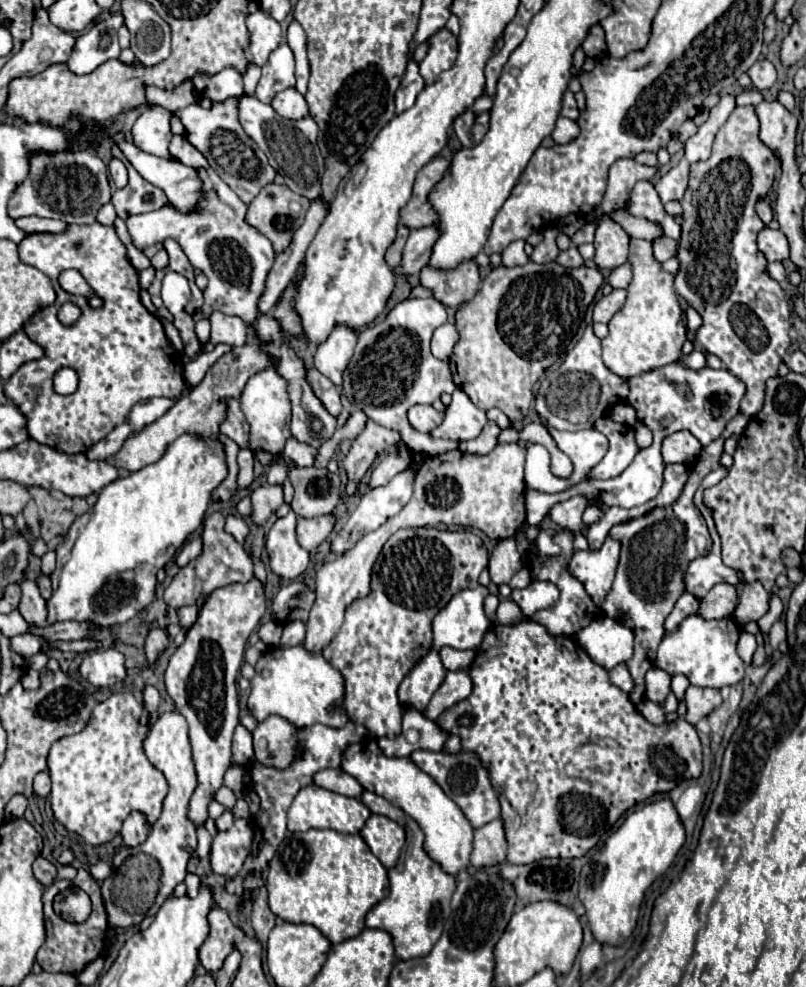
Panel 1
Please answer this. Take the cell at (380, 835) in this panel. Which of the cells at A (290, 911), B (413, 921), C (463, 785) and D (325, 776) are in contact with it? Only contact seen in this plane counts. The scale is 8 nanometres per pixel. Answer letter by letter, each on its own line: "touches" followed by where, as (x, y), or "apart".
A: touches (372, 852)
B: touches (392, 820)
C: apart
D: apart

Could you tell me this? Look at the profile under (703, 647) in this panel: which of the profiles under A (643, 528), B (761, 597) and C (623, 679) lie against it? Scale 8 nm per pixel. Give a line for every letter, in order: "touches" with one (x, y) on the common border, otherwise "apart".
A: touches (657, 648)
B: touches (735, 622)
C: apart

